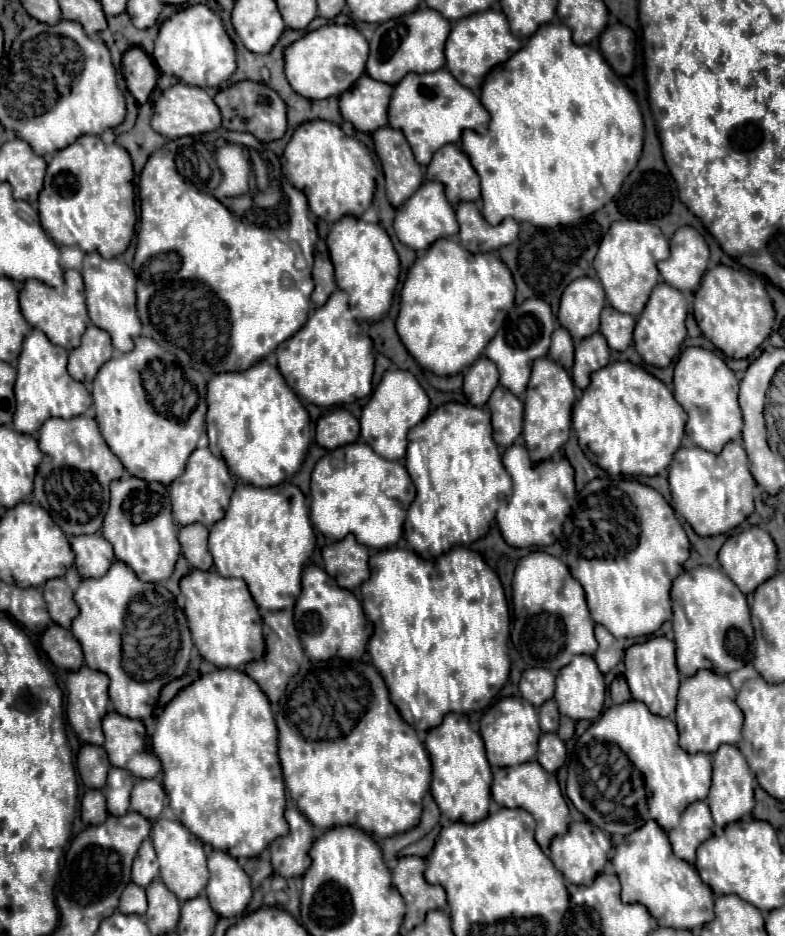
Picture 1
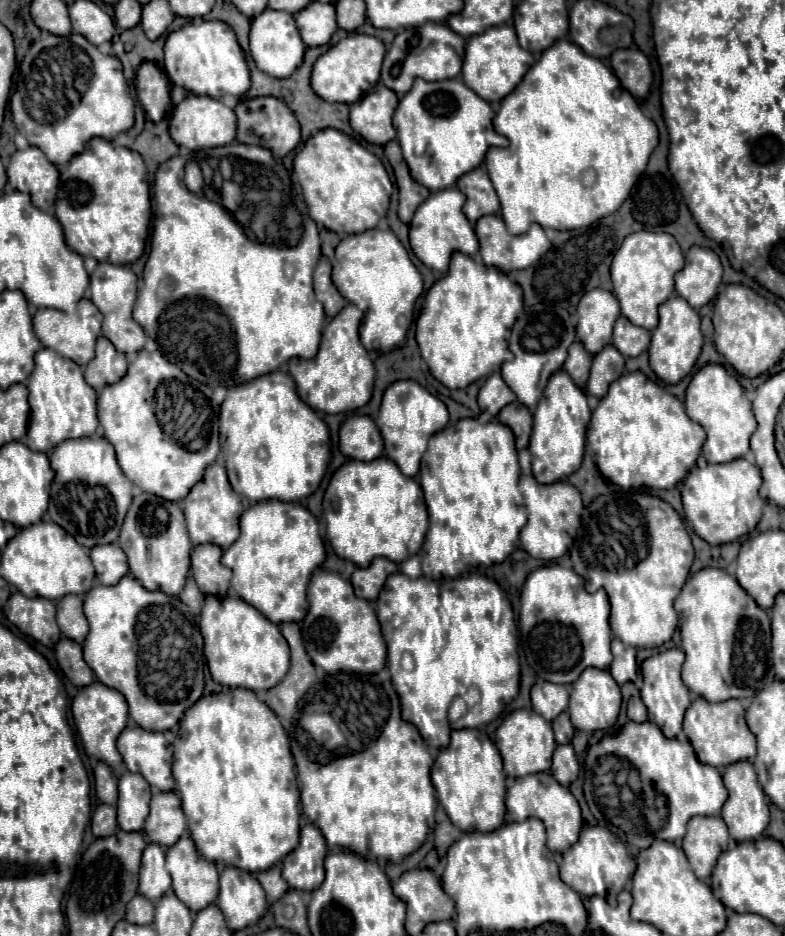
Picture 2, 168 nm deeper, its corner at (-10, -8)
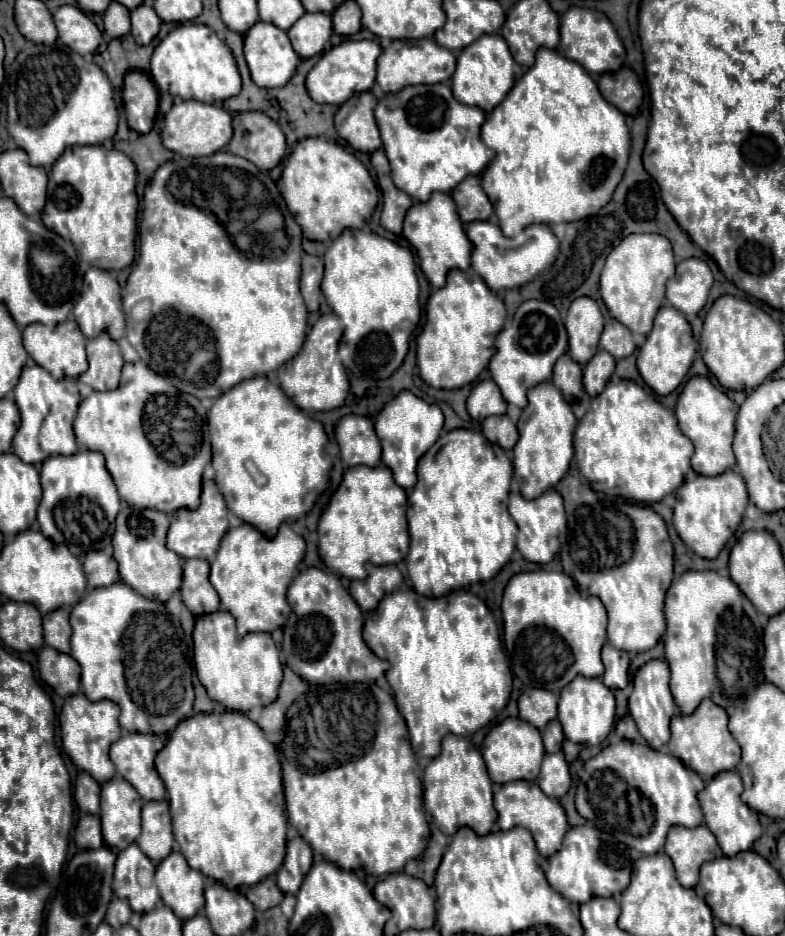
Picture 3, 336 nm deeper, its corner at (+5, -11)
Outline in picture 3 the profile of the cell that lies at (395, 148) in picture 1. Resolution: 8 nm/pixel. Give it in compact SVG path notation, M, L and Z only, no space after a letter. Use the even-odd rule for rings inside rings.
M377 149L371 153L371 165L377 173L377 183L383 193L383 209L381 209L381 225L399 235L403 227L403 217L407 209L413 205L413 199L405 195L401 189L397 189L391 181L391 171L389 171L389 161L385 157L383 149Z

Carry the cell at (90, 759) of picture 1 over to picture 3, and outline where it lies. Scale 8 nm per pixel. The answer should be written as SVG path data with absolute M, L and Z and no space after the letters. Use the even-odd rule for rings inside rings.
M79 773L75 779L75 803L83 813L99 815L99 783L89 773Z

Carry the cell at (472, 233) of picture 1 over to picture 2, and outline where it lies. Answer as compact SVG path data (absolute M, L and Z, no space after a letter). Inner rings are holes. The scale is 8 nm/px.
M490 214L490 216L482 216L476 226L476 236L478 236L478 244L480 244L480 256L484 260L486 266L496 266L498 270L502 272L512 272L512 270L522 270L522 268L528 268L532 264L536 264L540 260L540 256L550 248L550 240L546 238L542 226L538 224L532 224L530 230L526 234L520 234L520 236L512 236L508 234L506 226L504 226L504 220L496 214Z

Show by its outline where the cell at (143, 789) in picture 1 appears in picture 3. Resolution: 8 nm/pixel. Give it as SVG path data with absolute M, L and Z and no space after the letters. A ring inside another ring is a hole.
M147 801L141 809L143 831L135 841L153 863L161 863L173 851L173 829L167 801Z

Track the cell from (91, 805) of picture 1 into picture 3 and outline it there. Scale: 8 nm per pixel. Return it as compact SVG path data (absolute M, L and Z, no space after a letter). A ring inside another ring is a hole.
M83 815L75 827L75 845L79 849L97 849L103 847L101 821L97 815Z

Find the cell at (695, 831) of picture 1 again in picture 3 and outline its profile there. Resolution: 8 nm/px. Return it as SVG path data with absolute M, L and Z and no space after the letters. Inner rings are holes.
M677 825L669 829L665 853L671 857L675 865L679 883L691 889L699 881L701 863L715 859L717 841L713 839L713 833L705 825L699 825L695 829Z

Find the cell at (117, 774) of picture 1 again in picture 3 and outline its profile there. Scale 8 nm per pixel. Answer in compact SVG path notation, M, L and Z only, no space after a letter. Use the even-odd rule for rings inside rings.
M121 777L101 787L101 825L105 845L125 849L141 833L141 797Z

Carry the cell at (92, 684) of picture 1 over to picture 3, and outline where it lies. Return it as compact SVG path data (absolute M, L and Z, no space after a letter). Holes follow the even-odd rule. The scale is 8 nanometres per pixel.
M83 693L67 697L59 715L63 751L71 757L71 761L79 769L89 771L89 775L93 775L97 783L107 783L115 775L115 767L109 759L109 747L113 741L121 737L121 727L119 727L117 717L119 717L119 705L107 699L93 703Z

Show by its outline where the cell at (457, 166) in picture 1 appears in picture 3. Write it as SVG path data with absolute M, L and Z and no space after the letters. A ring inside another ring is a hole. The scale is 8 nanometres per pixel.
M467 177L463 179L453 191L451 197L457 205L459 217L463 223L471 223L471 221L487 221L493 217L493 205L489 201L489 197L483 197L483 189L481 189L481 181L479 177Z

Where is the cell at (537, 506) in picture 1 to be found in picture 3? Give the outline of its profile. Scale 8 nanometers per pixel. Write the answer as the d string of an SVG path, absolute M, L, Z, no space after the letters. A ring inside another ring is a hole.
M545 491L545 495L527 501L519 493L509 495L509 513L519 527L517 535L517 549L527 561L533 563L549 563L567 541L567 521L565 521L565 507L563 499L557 491Z

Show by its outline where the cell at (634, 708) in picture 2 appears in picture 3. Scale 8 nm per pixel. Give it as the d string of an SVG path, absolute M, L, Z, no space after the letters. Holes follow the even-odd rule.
M625 715L625 717L617 723L615 733L617 733L621 739L625 739L625 741L633 741L633 743L641 741L641 735L639 735L637 725L635 725L635 721L631 719L631 715Z

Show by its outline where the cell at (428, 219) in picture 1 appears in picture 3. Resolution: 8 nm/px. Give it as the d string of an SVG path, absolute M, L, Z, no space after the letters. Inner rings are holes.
M433 193L429 201L415 203L405 215L403 235L417 249L421 269L433 289L441 289L445 285L447 273L451 269L465 271L471 265L473 243L469 243L461 219L457 219L457 207L453 207L449 193Z

